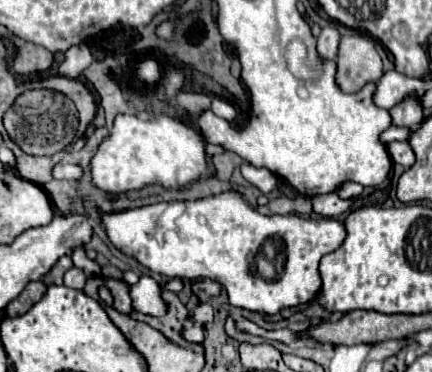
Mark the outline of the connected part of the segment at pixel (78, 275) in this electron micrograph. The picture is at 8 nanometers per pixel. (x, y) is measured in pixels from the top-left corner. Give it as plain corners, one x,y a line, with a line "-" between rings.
72,267
65,273
64,285
73,289
83,289
87,281
84,272
76,267

